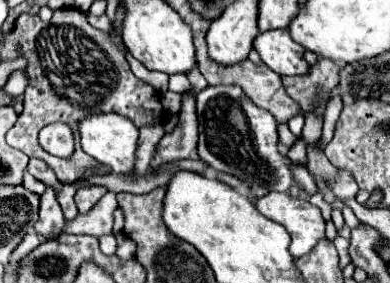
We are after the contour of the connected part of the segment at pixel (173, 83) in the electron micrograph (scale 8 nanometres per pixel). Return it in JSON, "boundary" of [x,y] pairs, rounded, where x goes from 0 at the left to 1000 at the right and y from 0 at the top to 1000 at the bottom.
{"boundary":[[[449,258],[449,265],[433,265],[433,322],[449,322],[449,329],[474,329],[479,314],[490,314],[490,293],[474,265],[464,258]]]}

